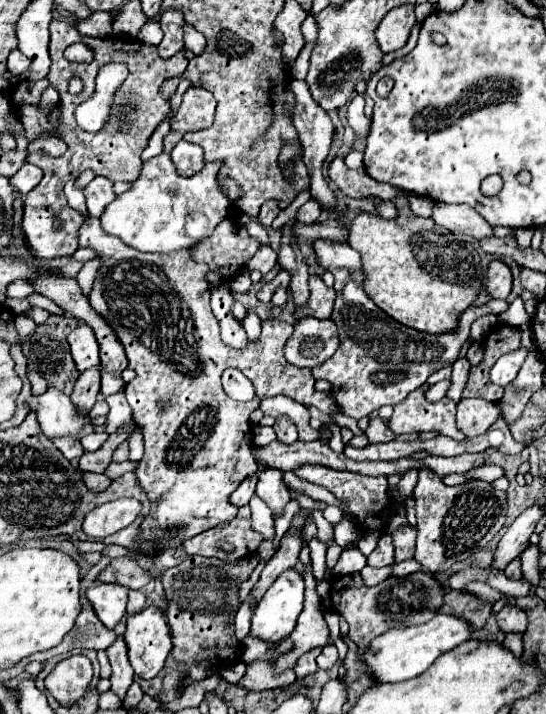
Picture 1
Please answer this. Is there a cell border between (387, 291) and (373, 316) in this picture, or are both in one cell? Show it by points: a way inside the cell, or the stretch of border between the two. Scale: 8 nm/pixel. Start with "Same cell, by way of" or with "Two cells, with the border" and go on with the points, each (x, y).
Two cells, with the border (353, 249), (360, 253), (364, 273), (363, 289), (375, 302), (375, 305), (387, 313), (389, 317), (395, 319), (395, 321), (427, 333)

